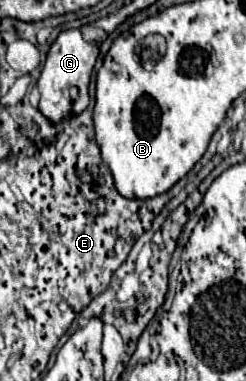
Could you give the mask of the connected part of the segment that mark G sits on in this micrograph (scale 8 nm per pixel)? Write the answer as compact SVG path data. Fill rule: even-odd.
M78 28L64 30L58 34L58 38L52 42L48 50L48 56L38 80L38 90L40 90L38 108L46 118L50 118L52 122L60 122L62 118L70 114L78 114L88 106L88 84L90 84L96 58L98 58L98 46L92 42L86 42Z

